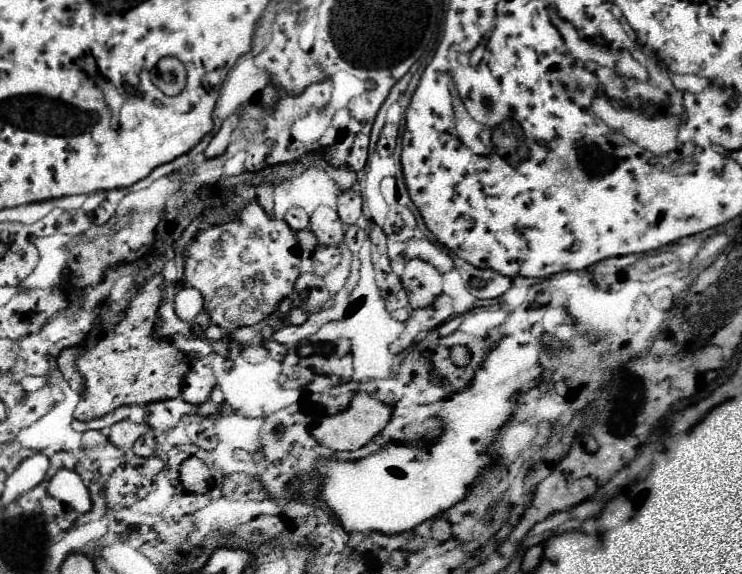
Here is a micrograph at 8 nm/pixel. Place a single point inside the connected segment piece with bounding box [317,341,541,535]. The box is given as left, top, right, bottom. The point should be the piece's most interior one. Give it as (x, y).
(391, 491)

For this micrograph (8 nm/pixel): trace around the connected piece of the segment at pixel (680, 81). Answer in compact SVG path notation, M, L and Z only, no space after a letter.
M671 75L671 81L679 91L689 91L689 93L701 93L709 85L707 79L697 75Z

